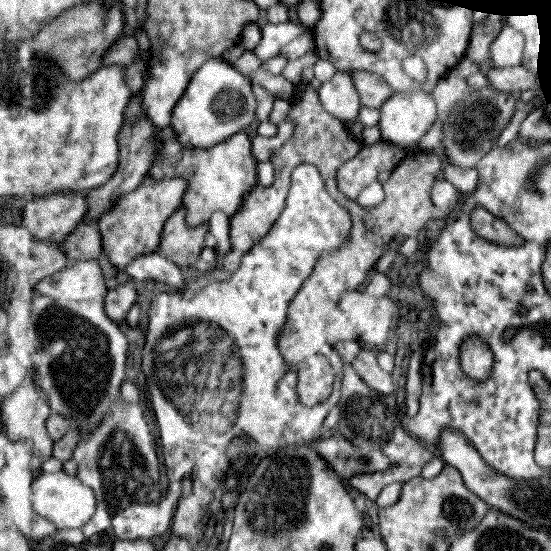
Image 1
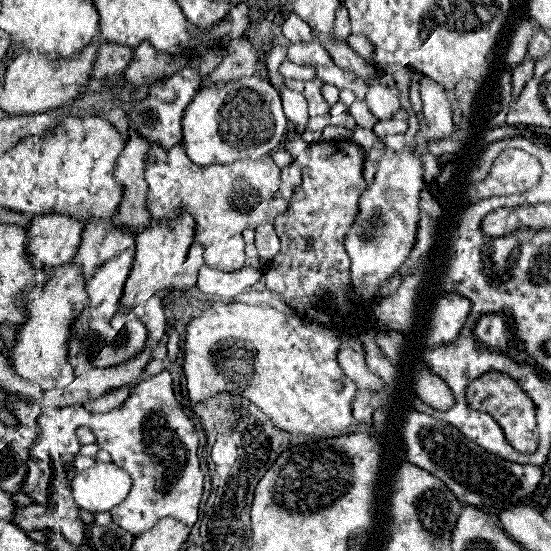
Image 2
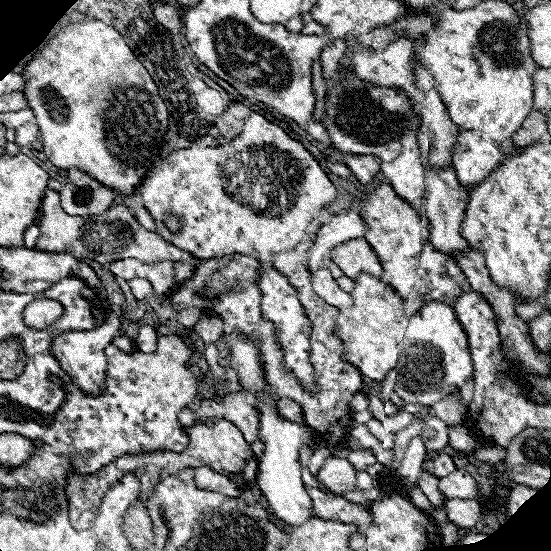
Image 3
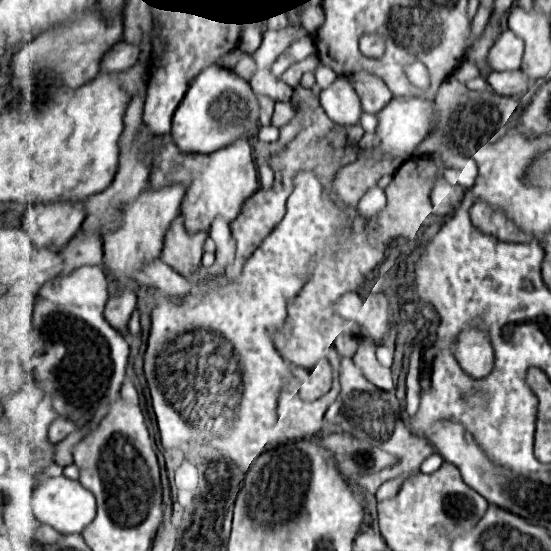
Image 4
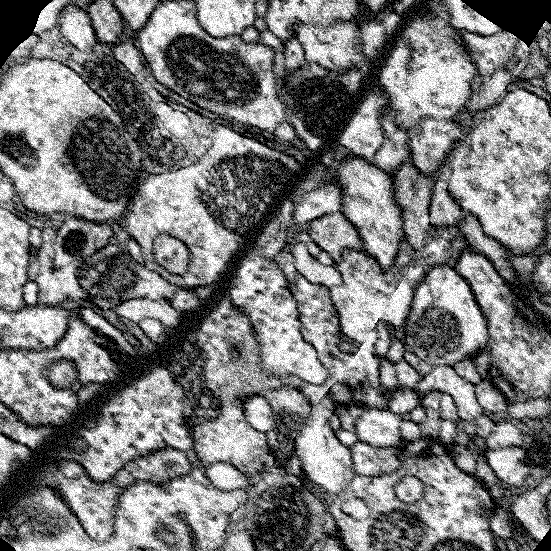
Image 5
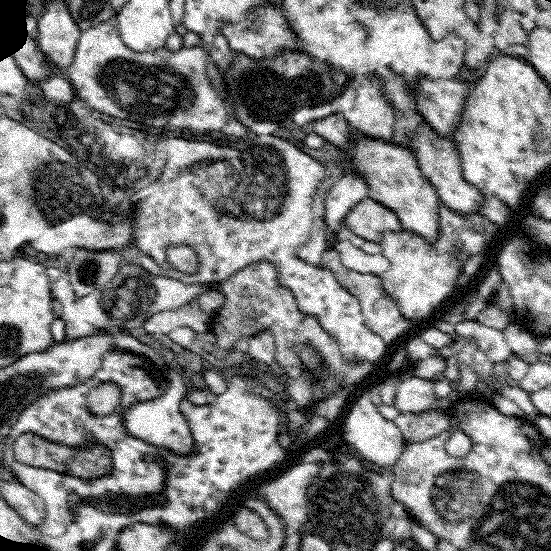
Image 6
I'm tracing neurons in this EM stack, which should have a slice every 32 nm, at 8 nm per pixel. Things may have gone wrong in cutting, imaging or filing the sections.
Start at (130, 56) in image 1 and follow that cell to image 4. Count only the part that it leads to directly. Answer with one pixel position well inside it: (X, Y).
(122, 56)

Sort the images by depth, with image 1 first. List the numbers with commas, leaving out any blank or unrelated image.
1, 4, 5, 6, 3, 2

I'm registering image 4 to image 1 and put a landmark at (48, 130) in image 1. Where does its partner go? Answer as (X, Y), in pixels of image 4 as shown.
(49, 134)

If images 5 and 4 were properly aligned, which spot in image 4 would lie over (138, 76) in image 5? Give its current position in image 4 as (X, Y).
(172, 534)

